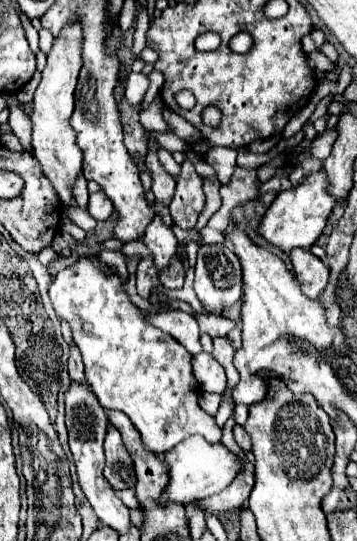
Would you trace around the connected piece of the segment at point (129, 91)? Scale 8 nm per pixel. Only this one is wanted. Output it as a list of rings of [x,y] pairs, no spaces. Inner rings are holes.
[[[130,72],[128,74],[128,86],[126,86],[126,100],[130,106],[142,106],[142,98],[148,90],[148,84],[150,80],[140,72]]]

